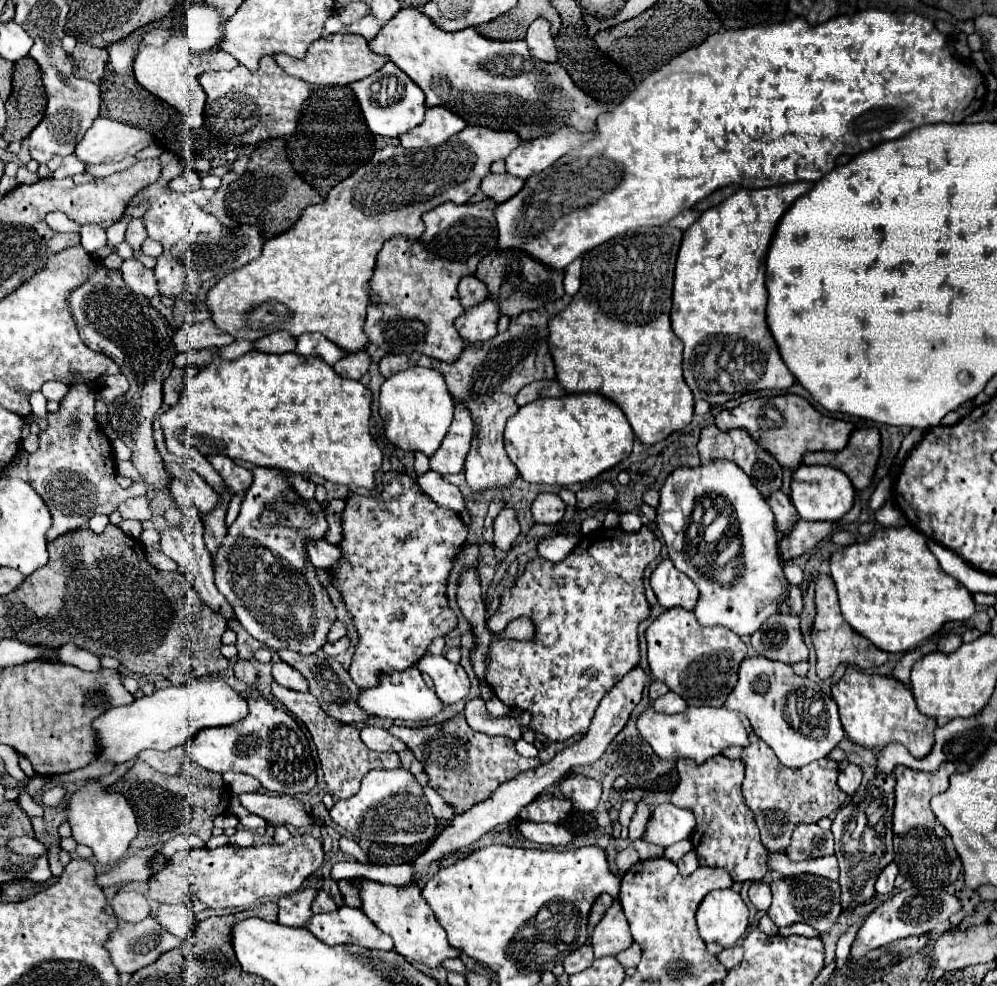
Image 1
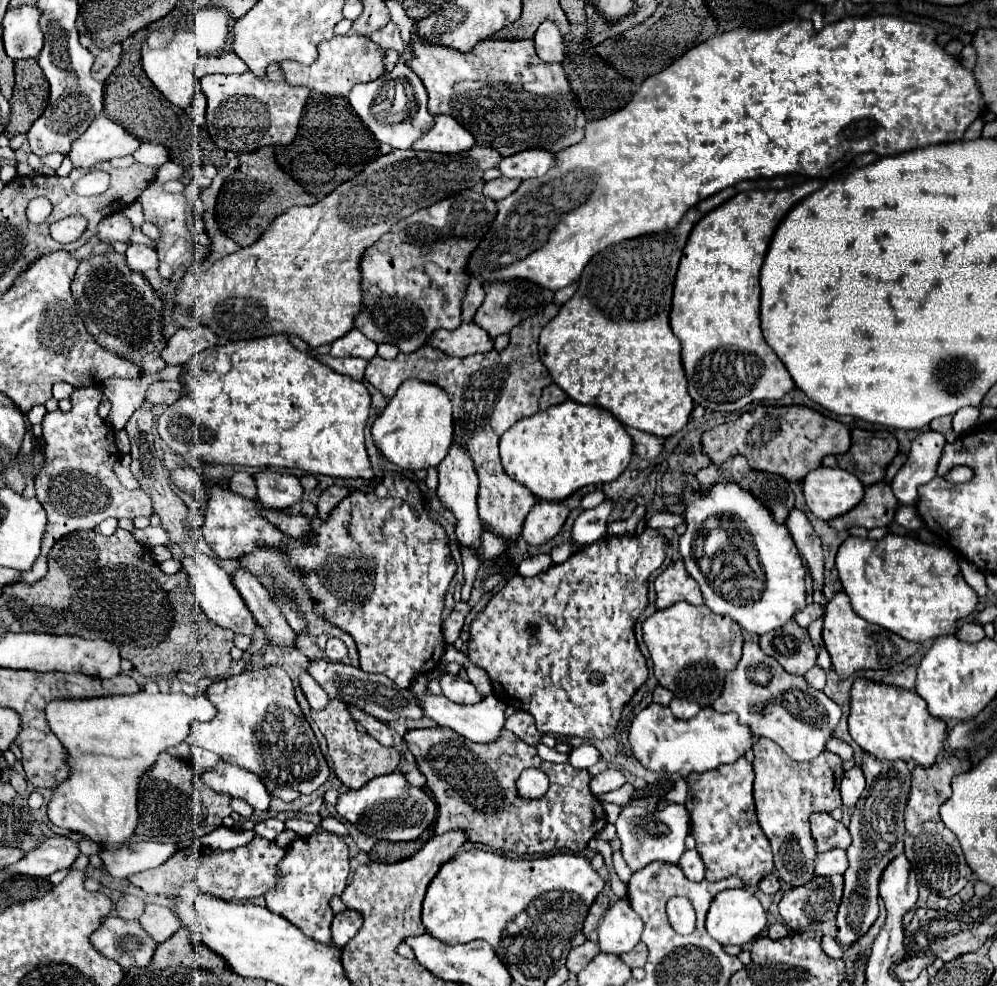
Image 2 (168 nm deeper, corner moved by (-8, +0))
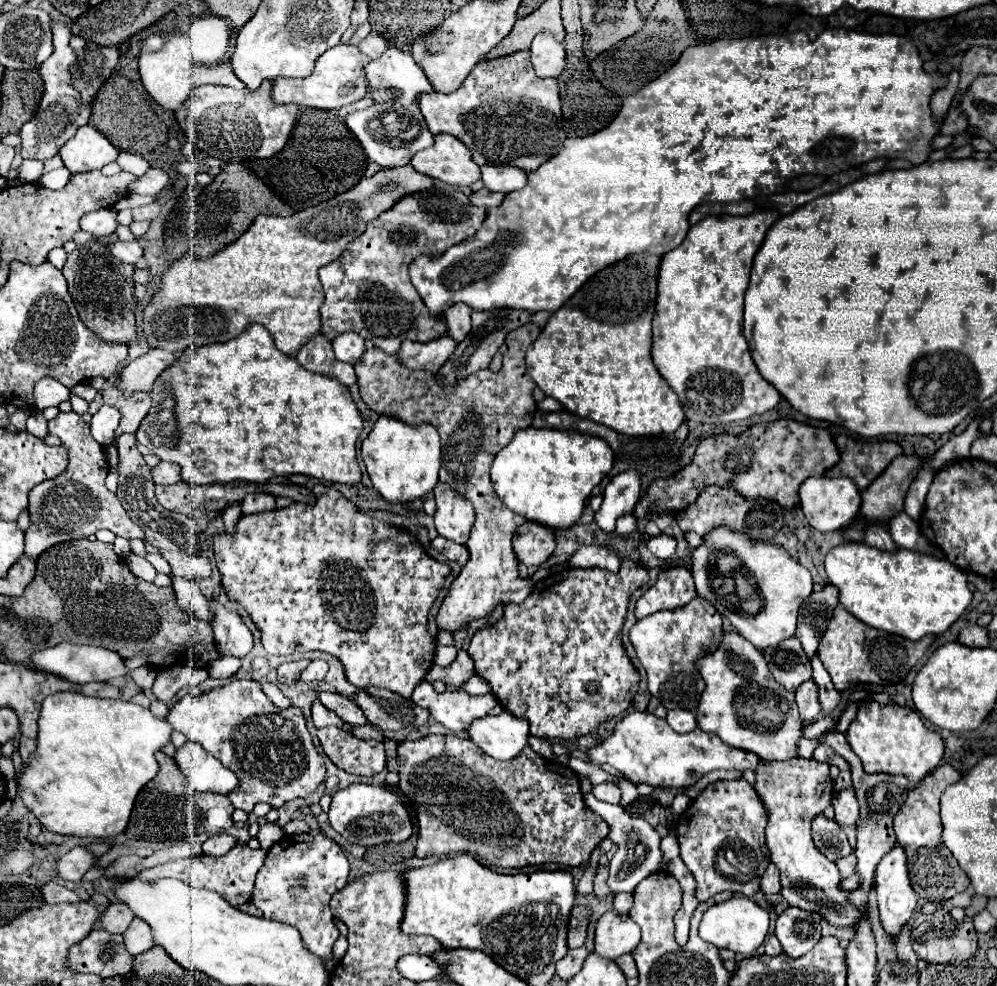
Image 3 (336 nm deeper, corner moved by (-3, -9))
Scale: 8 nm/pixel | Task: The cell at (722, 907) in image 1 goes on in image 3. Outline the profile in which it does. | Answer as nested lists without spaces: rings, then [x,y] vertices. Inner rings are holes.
[[[734,897],[734,899],[712,905],[704,913],[704,917],[700,921],[700,937],[704,941],[716,945],[718,949],[730,949],[734,953],[750,957],[762,945],[762,941],[768,933],[768,925],[770,925],[770,917],[768,917],[766,909],[756,905],[748,897]]]

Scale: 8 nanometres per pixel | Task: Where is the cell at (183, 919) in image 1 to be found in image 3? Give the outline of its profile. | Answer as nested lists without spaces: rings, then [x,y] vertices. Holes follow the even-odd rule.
[[[134,919],[130,927],[124,931],[124,943],[128,953],[132,953],[134,957],[152,949],[154,943],[152,943],[152,931],[148,923],[144,923],[142,919]]]

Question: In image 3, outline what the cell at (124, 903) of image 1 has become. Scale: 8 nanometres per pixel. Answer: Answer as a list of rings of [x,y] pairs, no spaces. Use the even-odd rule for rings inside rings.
[[[112,903],[100,917],[102,925],[110,933],[124,933],[132,923],[134,913],[126,903]]]

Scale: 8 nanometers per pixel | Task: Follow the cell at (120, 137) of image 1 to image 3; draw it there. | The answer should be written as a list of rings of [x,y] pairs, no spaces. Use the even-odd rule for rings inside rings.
[[[84,125],[76,135],[64,143],[60,157],[70,173],[84,173],[102,169],[118,159],[118,149],[92,125]]]

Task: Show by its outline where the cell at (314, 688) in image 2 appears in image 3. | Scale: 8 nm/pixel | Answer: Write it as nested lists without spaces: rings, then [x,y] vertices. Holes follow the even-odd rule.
[[[314,697],[314,701],[312,701],[312,719],[314,719],[314,725],[316,725],[316,727],[336,725],[336,727],[340,727],[340,729],[344,729],[344,731],[352,731],[352,727],[348,727],[342,719],[338,719],[336,713],[328,711],[316,697]]]

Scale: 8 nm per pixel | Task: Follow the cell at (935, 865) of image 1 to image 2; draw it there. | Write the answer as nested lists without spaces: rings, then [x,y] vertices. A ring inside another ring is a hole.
[[[947,756],[931,768],[915,766],[911,796],[905,808],[905,856],[909,858],[919,884],[943,898],[959,894],[971,878],[971,868],[965,862],[955,834],[951,830],[945,830],[945,824],[939,818],[939,806],[949,798],[951,792],[951,778],[961,772],[963,762],[955,756]]]

